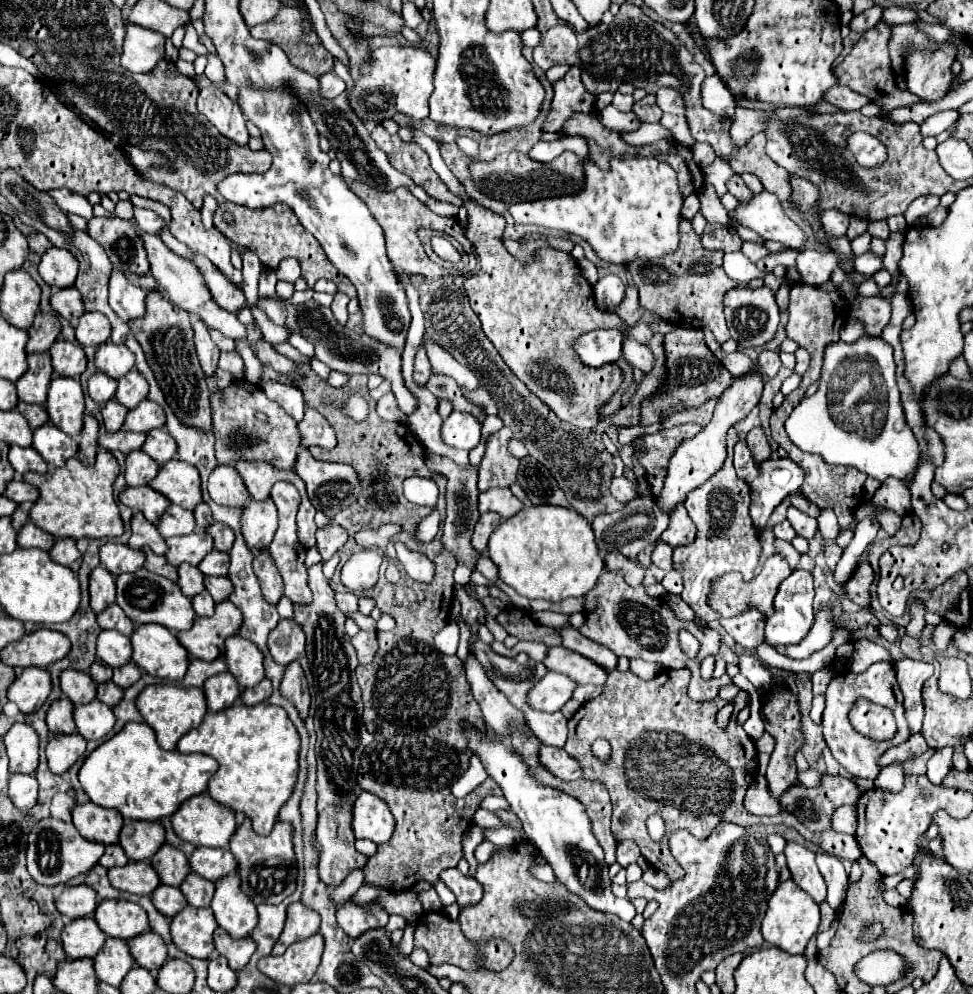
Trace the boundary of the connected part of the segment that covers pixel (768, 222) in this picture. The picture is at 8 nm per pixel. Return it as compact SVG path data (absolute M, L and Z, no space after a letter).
M759 192L751 200L729 210L729 218L761 234L765 240L777 240L797 250L805 244L805 232L785 214L781 202L771 192Z

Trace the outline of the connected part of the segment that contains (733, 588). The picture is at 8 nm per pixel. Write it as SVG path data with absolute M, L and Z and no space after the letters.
M771 556L761 574L755 576L749 582L743 582L743 578L737 574L737 572L731 572L731 574L725 574L723 578L715 580L715 590L711 594L711 606L723 616L723 618L731 618L731 616L737 616L741 612L749 609L757 609L763 616L771 616L773 614L773 598L777 594L777 588L779 584L791 574L791 566L787 564L787 560L783 556Z

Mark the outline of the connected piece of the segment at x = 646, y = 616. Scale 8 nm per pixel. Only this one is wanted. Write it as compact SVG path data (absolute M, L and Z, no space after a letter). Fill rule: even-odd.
M605 572L597 586L585 596L585 612L587 612L587 622L585 626L579 628L579 632L597 642L607 646L613 654L617 656L625 656L625 658L641 658L647 662L657 662L665 668L689 668L693 678L689 684L689 696L693 700L713 700L717 696L717 692L721 686L732 683L728 675L720 678L714 678L714 683L703 680L699 674L699 666L701 660L705 656L717 654L719 652L719 644L721 644L721 636L717 630L711 630L707 626L699 626L699 622L683 622L679 620L673 610L667 606L667 602L661 602L659 598L651 598L643 592L643 586L629 586L625 584L623 576L617 572ZM677 630L689 630L691 634L695 634L695 638L701 642L701 650L695 658L687 658L683 654L683 650L677 646Z

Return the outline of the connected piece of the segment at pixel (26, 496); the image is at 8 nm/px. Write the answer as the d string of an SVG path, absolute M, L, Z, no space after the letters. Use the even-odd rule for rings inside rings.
M15 478L13 482L7 484L5 496L7 496L9 500L21 504L21 502L35 502L35 500L39 498L39 492L37 492L35 486L31 486L31 484L27 484L27 482Z

